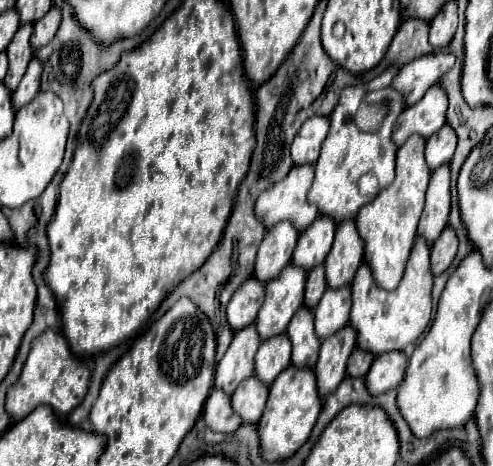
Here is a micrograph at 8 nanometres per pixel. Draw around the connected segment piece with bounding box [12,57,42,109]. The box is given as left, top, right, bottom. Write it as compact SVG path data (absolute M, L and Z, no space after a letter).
M34 57L28 65L26 75L22 77L18 89L12 93L12 107L20 109L22 105L26 105L32 97L36 97L36 93L40 91L40 75L42 75L42 63Z

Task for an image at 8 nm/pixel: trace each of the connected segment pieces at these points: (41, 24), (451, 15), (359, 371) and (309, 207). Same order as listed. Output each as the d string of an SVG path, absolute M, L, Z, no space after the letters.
M52 7L48 11L48 15L44 15L44 19L40 19L40 21L34 23L34 33L30 37L30 45L34 49L48 45L54 39L58 27L60 27L60 9Z
M448 1L440 13L430 21L430 45L432 47L446 47L456 31L458 15L456 15L456 1Z
M354 349L350 359L348 359L348 367L346 367L346 373L350 377L364 377L370 369L374 361L374 355L370 351L360 351L360 349Z
M314 165L292 167L286 179L268 187L268 191L260 193L260 199L256 199L256 207L254 207L256 217L266 225L266 229L272 229L280 221L290 221L298 231L304 231L318 217L318 207L306 199L308 189L312 187L312 181L314 181Z

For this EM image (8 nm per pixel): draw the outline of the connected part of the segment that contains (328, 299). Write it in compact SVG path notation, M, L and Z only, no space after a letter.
M350 287L340 289L328 289L318 307L314 309L314 329L320 339L326 339L328 335L334 335L340 331L340 327L348 325L350 315Z

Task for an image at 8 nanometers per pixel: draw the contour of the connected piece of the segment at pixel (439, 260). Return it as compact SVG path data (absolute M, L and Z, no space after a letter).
M446 227L430 251L432 251L430 253L432 255L430 257L430 271L432 271L432 275L440 275L442 271L446 271L450 267L456 251L458 251L458 239L456 239L454 229Z

